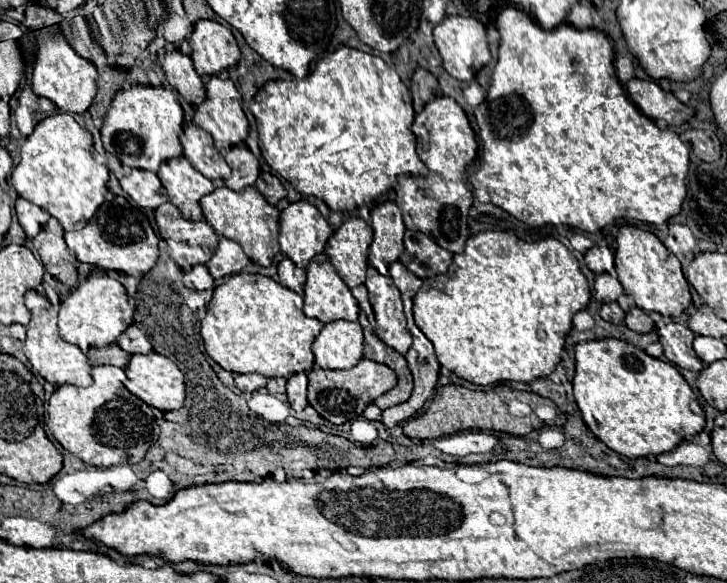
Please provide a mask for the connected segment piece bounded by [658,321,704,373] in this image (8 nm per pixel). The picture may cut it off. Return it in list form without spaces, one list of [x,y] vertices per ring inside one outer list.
[[[670,321],[658,329],[658,335],[664,347],[664,357],[670,363],[674,363],[680,369],[690,369],[694,373],[700,373],[704,369],[704,363],[696,357],[692,349],[694,333],[686,325]]]

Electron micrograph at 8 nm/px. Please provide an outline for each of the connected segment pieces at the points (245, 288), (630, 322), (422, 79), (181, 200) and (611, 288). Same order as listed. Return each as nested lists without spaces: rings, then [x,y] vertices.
[[[238,273],[232,275],[226,283],[214,289],[208,313],[200,323],[200,335],[204,339],[206,353],[228,373],[260,373],[264,377],[290,377],[300,371],[308,371],[314,365],[312,343],[322,331],[318,319],[310,319],[302,311],[302,297],[292,289],[282,287],[270,277]]]
[[[632,307],[630,311],[626,311],[624,323],[626,323],[632,331],[636,331],[636,333],[650,333],[650,331],[654,329],[654,323],[652,323],[652,319],[648,317],[648,313],[642,311],[642,309],[638,309],[638,307]]]
[[[416,69],[414,77],[412,77],[410,91],[412,91],[412,97],[414,97],[416,107],[422,107],[422,105],[426,105],[428,101],[432,101],[432,99],[436,97],[438,81],[436,81],[436,77],[434,77],[432,73],[428,73],[426,69]]]
[[[186,157],[164,161],[158,169],[158,177],[170,195],[170,203],[178,207],[182,217],[190,221],[200,221],[202,209],[198,201],[214,191],[214,183],[198,173],[186,161]]]
[[[610,273],[598,275],[596,283],[594,283],[594,289],[596,289],[596,299],[600,299],[602,303],[618,301],[618,297],[624,295],[624,289],[622,289],[618,277],[614,277]]]

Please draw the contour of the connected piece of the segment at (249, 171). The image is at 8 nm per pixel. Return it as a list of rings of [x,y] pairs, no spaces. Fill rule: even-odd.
[[[236,145],[226,153],[226,163],[232,169],[232,175],[224,181],[224,185],[232,191],[242,191],[244,187],[254,185],[258,179],[258,159],[248,151],[246,145]]]

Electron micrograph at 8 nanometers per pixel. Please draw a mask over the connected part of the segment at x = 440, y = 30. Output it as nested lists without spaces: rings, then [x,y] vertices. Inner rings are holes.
[[[452,15],[446,17],[442,23],[438,23],[434,27],[434,43],[442,55],[444,61],[444,69],[456,77],[458,81],[466,81],[470,83],[476,73],[490,63],[490,49],[488,49],[488,39],[486,39],[486,29],[480,21],[476,21],[474,17],[460,17],[460,15]]]

